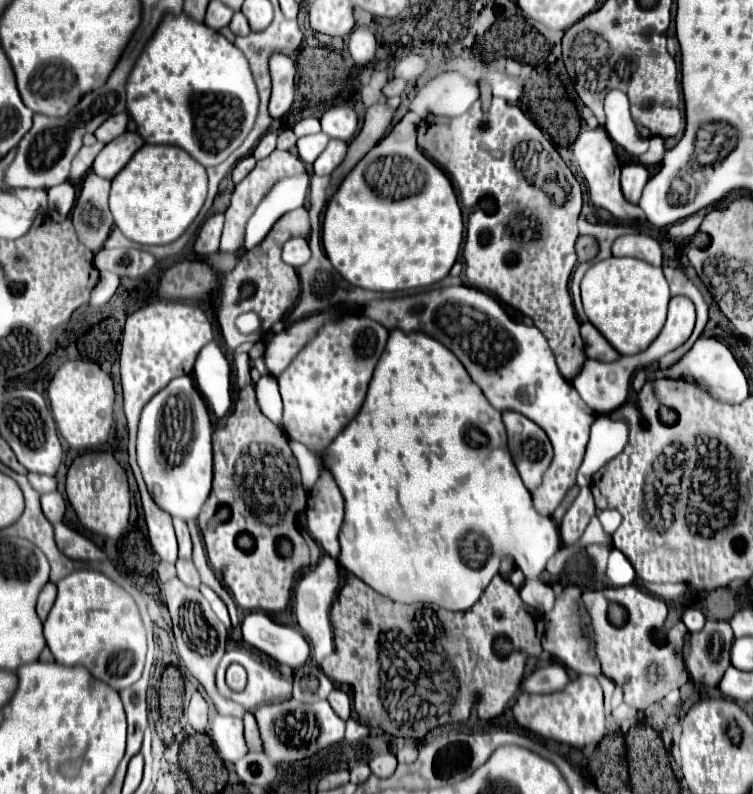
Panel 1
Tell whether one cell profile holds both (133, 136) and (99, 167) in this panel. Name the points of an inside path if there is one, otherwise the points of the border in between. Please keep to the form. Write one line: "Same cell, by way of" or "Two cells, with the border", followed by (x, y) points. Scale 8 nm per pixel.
Same cell, by way of (112, 151)

